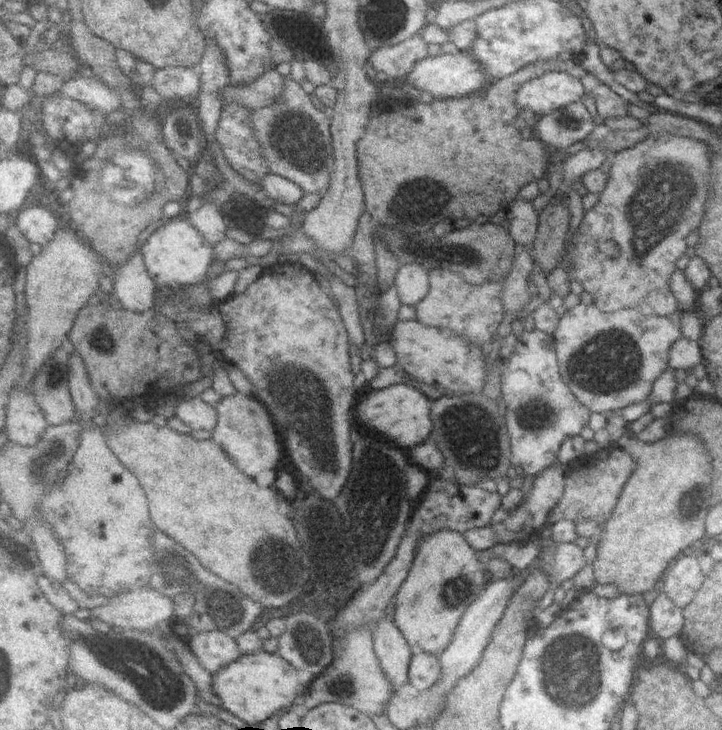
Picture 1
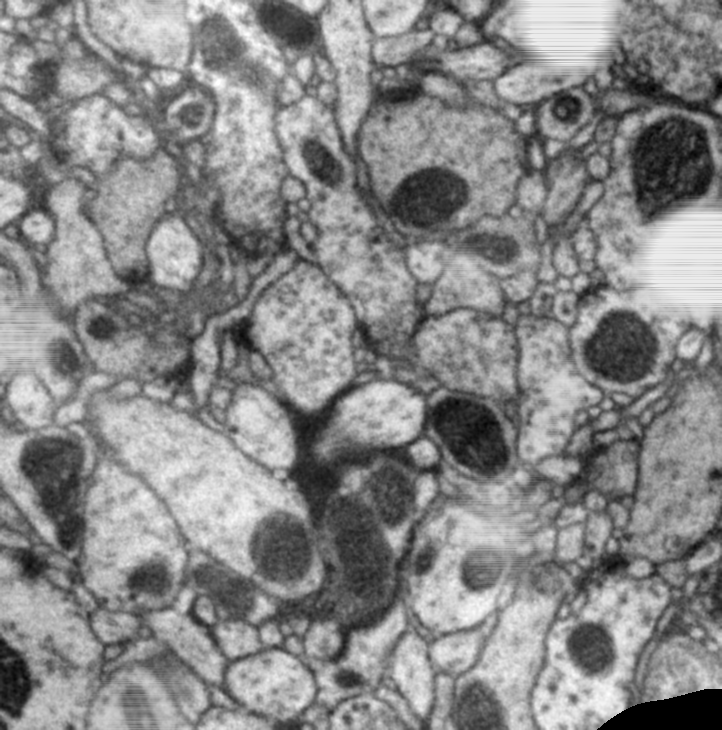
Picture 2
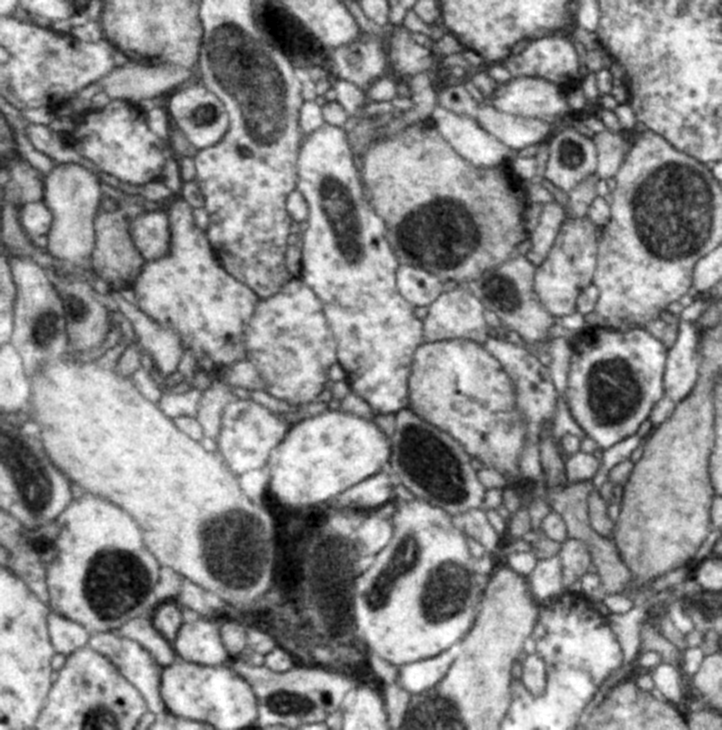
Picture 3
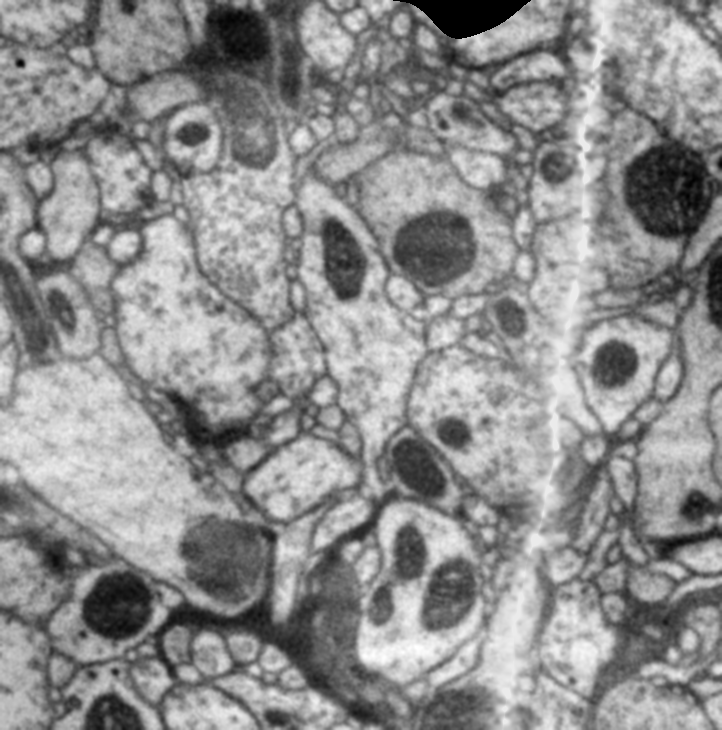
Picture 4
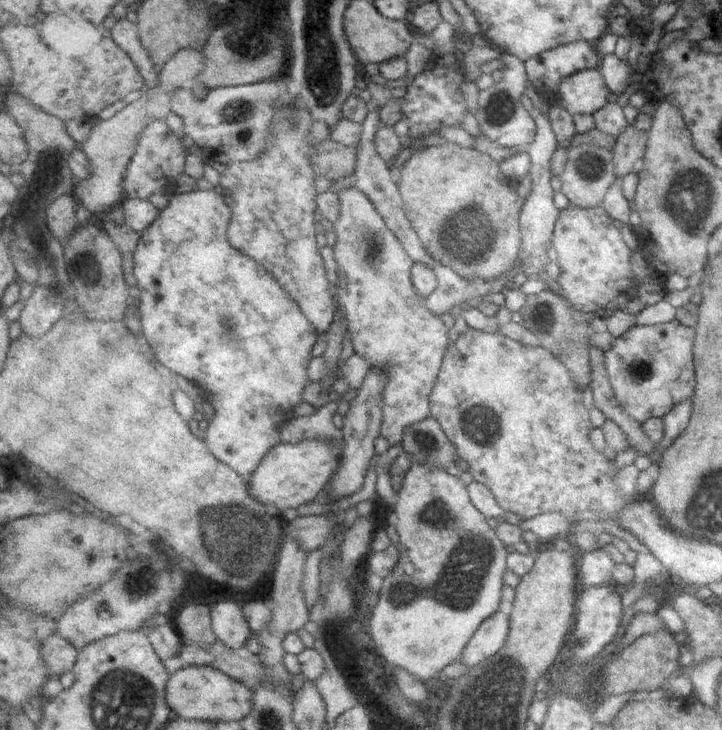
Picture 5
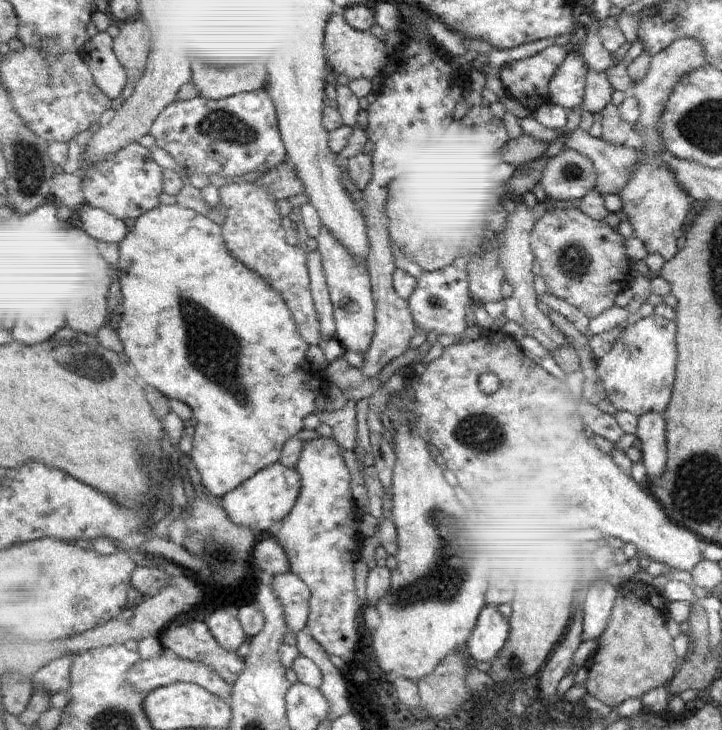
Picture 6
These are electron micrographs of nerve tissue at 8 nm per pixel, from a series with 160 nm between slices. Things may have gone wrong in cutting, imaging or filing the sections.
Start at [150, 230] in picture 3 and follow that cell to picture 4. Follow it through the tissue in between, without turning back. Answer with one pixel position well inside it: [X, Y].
[125, 246]

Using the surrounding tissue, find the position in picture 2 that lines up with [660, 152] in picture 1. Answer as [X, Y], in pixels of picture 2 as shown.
[662, 134]

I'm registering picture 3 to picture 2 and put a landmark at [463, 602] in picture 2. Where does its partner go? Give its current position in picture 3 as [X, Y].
[421, 634]

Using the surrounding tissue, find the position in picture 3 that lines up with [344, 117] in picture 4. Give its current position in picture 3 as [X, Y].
[359, 104]

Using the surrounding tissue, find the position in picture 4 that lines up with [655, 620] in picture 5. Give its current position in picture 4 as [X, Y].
[644, 610]

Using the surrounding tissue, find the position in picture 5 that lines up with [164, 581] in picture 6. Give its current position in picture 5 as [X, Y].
[177, 566]

